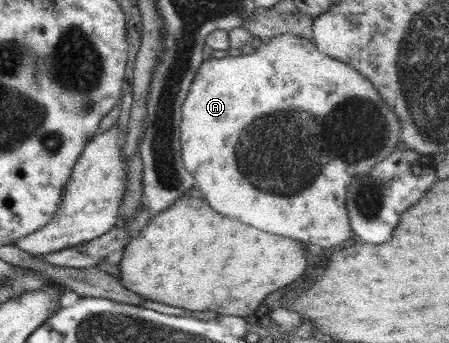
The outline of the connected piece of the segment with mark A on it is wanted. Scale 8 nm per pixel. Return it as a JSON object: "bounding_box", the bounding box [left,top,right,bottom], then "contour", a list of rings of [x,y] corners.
{"bounding_box":[179,34,402,248],"contour":[[[294,34],[274,36],[261,43],[258,49],[251,54],[240,56],[225,56],[222,58],[209,57],[200,63],[195,76],[190,82],[190,87],[181,105],[181,120],[179,123],[179,144],[183,168],[193,177],[194,187],[203,195],[207,204],[220,215],[228,219],[234,217],[242,223],[250,225],[259,231],[290,238],[302,245],[313,247],[339,248],[352,242],[354,237],[348,225],[346,213],[346,192],[349,183],[355,177],[370,171],[379,161],[386,159],[394,150],[402,148],[399,139],[401,123],[398,116],[388,107],[372,87],[371,83],[358,74],[357,71],[339,62],[329,55],[323,54],[315,46],[313,40],[307,40]]]}

